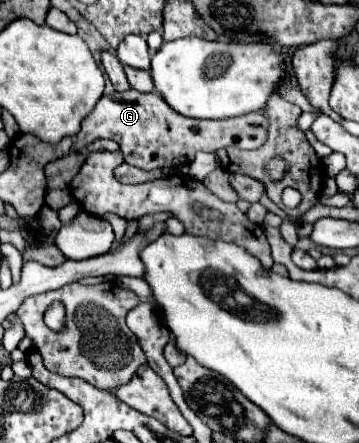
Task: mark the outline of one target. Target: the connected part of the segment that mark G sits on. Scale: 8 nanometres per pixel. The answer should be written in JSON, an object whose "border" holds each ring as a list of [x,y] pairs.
{"border":[[[111,92],[105,94],[93,112],[85,116],[81,124],[81,132],[77,134],[77,152],[85,152],[85,146],[97,138],[115,140],[119,146],[125,162],[131,166],[139,166],[141,170],[155,170],[155,168],[177,168],[179,164],[189,164],[197,152],[215,152],[217,148],[229,148],[229,146],[239,146],[239,148],[259,148],[265,142],[265,132],[267,132],[267,120],[261,116],[261,112],[249,112],[237,118],[227,118],[227,120],[189,120],[185,116],[177,116],[165,100],[161,100],[161,94],[157,92]]]}

